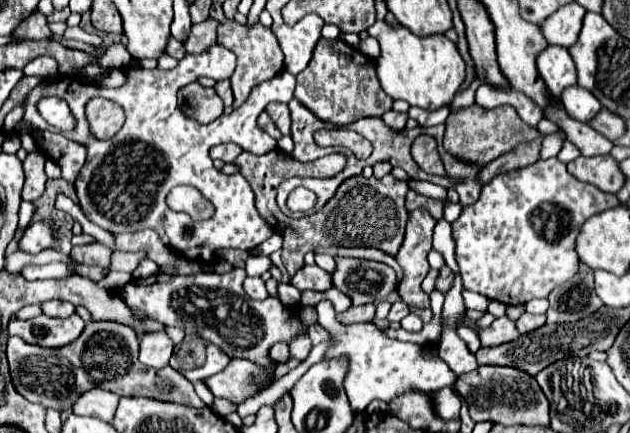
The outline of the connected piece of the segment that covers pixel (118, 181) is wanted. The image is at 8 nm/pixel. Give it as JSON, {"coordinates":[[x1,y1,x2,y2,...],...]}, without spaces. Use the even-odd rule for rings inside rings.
{"coordinates":[[212,45,210,49,206,49,200,55,186,53,184,59,180,59,178,65,174,69,170,69,170,71,162,71,162,69,152,69,150,71,150,69,142,69,142,67,140,69,126,69,124,71,126,83,122,87,118,87,118,89,100,89,100,87,94,87,94,85,84,85,84,83,80,83,78,77,74,77,74,79,58,77,50,85,38,85,38,87,34,87,28,93,28,97,26,97,26,113,24,113,22,121,18,123,16,131,18,133,28,133,30,127,38,127,38,129,44,129,44,131,56,131,54,127,46,125,46,121,38,113,36,105,38,105,38,101,42,97,50,97,50,95,62,97,64,101,68,101,74,117,78,119,78,127,74,131,70,131,70,133,64,133,64,137,68,137,68,139,72,139,76,143,82,143,86,147,86,151,88,151,88,159,86,159,76,183,74,183,74,187,76,187,76,193,78,193,78,199,80,199,80,207,82,207,82,211,86,213,86,217,90,221,94,221,96,225,100,225,102,229,106,229,110,233,124,233,124,231,134,233,134,231,142,231,142,229,168,229,168,245,172,245,172,249,182,253,182,255,192,255,196,251,202,253,202,249,210,251,212,255,216,255,218,249,250,251,258,243,266,241,268,237,272,237,274,231,268,225,268,221,264,221,260,217,260,213,258,213,258,209,254,205,254,193,252,193,248,181,242,175,224,175,224,173,220,173,214,167,214,163,212,163,212,159,208,155,208,149,212,145,216,145,216,143,228,143,228,141,238,144,242,149,257,156,276,149,278,141,272,139,262,129,258,129,256,119,264,111,266,103,270,103,270,101,288,103,294,97,296,77,292,73,288,73,288,71,282,71,272,81,266,81,264,85,256,87,242,107,234,109,230,115,220,115,216,121,212,121,214,129,202,129,200,123,192,123,188,117,184,117,177,104,178,89,182,85,198,81,200,77,212,77,212,79,230,77,234,73,234,63,236,63,236,57,234,57,232,51,228,51,222,45],[96,95,118,103,124,109,124,113,126,113,126,125,112,139,106,139,106,141,94,139,94,135,88,129,84,129,86,127,84,107],[176,185,192,185,192,187,200,189,200,193,214,205,214,215,210,219,204,219,204,221,192,221,188,213,174,213,168,207,168,203,166,203,166,195],[184,227,192,227,192,235,188,239,182,235]]}

